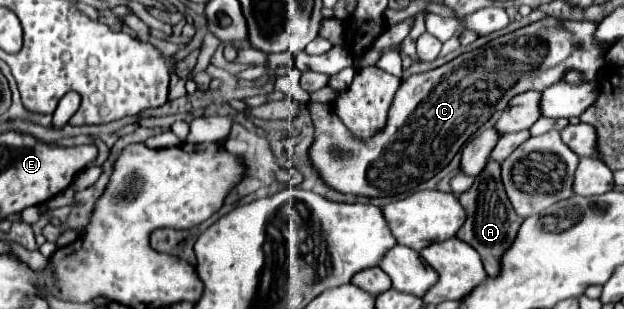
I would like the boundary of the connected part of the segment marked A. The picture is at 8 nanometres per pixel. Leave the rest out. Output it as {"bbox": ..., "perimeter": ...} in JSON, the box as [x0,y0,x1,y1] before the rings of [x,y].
{"bbox":[456,161,524,279],"perimeter":[[[488,161],[484,171],[476,177],[472,189],[462,193],[458,199],[464,205],[468,219],[456,237],[466,241],[468,245],[472,245],[482,255],[484,267],[490,277],[494,277],[494,279],[500,277],[500,259],[504,257],[504,251],[508,251],[508,247],[514,243],[520,223],[524,221],[522,217],[516,215],[516,211],[512,209],[512,205],[504,193],[504,187],[500,181],[500,163]]]}

